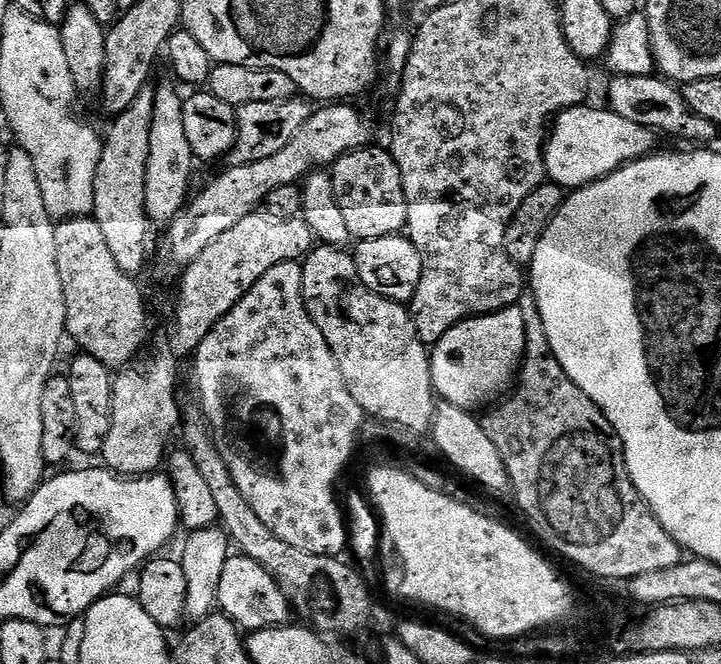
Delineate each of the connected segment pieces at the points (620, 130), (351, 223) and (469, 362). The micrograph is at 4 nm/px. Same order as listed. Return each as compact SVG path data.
M581 106L560 113L551 125L544 146L544 171L551 183L560 185L565 190L584 188L588 184L598 182L610 174L614 174L624 164L641 160L644 156L653 155L652 148L658 140L657 133L646 126L638 126L638 122L629 122L626 118L614 114L607 107L588 108Z
M369 146L348 152L331 165L332 189L352 240L401 235L408 227L406 194L402 190L402 174L387 147Z
M518 306L503 308L489 316L474 316L454 325L430 352L432 387L437 397L445 404L465 410L495 405L513 387L524 359L525 346L526 326Z

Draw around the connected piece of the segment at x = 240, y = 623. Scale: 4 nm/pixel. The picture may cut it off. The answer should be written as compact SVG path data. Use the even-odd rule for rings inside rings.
M229 555L226 566L222 566L222 582L218 582L219 611L229 616L237 628L251 634L263 628L274 628L289 623L293 619L294 609L288 603L288 596L278 586L276 579L258 562L249 556Z

